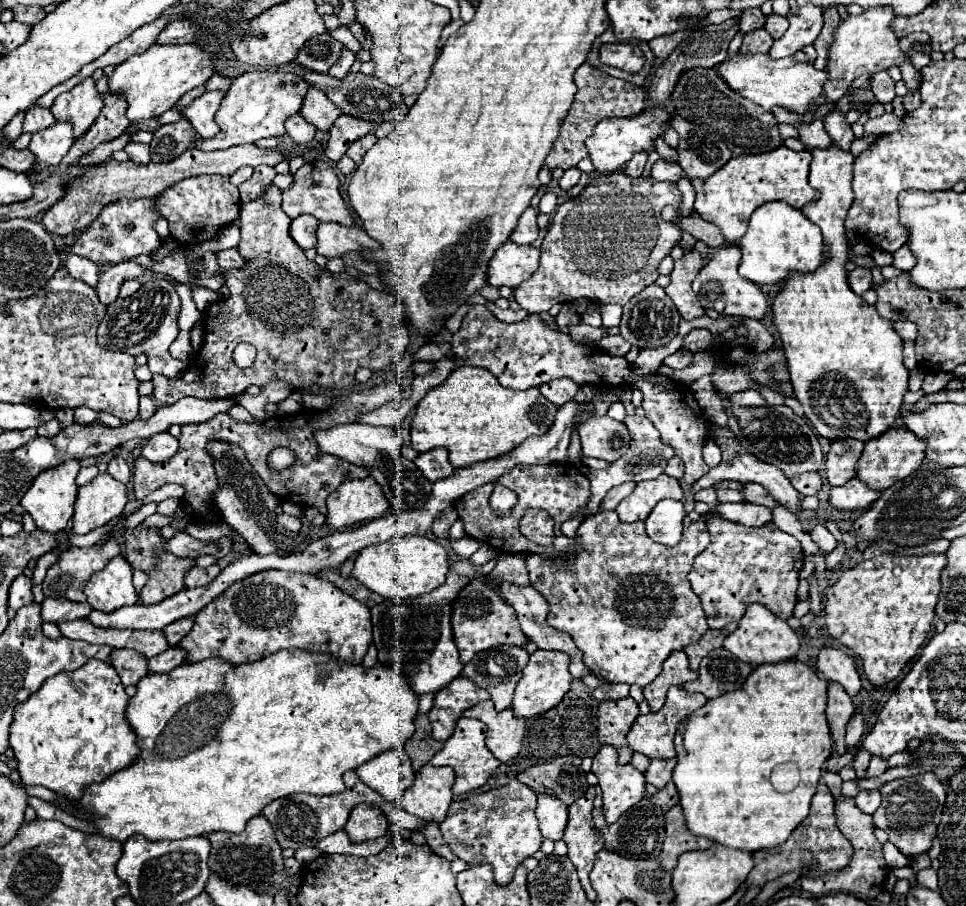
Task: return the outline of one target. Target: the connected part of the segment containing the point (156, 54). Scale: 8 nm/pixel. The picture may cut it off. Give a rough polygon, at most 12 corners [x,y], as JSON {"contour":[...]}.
{"contour":[[153,44],[109,78],[145,122],[215,74],[197,44]]}

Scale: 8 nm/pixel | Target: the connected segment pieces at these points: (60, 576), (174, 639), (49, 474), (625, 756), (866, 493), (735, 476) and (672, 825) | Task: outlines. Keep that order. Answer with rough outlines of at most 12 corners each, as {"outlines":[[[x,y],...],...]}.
{"outlines":[[[69,548],[49,566],[45,596],[85,602],[87,580],[121,548]],[[181,618],[167,624],[163,632],[175,646],[191,632],[193,618]],[[79,460],[41,472],[21,506],[39,530],[67,530]],[[633,698],[597,708],[597,738],[617,748],[619,764],[633,756],[625,736],[639,710]],[[859,478],[831,488],[835,508],[869,508],[881,492]],[[727,426],[711,440],[723,460],[693,484],[693,494],[719,480],[761,484],[791,512],[799,492],[779,468],[761,462]],[[681,806],[665,814],[661,866],[671,872],[683,852],[697,848]]]}

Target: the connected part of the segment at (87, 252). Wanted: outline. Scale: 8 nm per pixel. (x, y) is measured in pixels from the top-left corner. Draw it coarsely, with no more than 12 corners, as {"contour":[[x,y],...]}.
{"contour":[[153,198],[107,204],[59,250],[119,264],[159,248]]}

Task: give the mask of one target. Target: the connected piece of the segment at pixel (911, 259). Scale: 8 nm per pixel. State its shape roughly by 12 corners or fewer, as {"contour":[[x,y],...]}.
{"contour":[[905,246],[893,254],[893,266],[909,272],[915,256]]}

